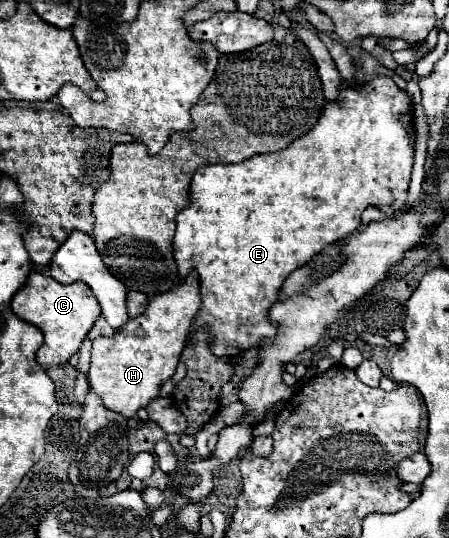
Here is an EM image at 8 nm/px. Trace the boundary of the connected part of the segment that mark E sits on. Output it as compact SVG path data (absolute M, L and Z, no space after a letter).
M378 74L364 84L342 82L338 98L324 104L312 132L296 138L292 146L272 154L256 154L238 164L206 164L194 172L188 206L176 216L174 258L180 278L192 268L198 270L202 308L194 326L210 326L216 356L238 356L248 348L256 348L262 336L272 338L276 328L268 322L268 310L288 274L310 262L324 246L358 232L364 208L378 206L384 214L404 208L414 162L414 140L410 96L390 76Z

